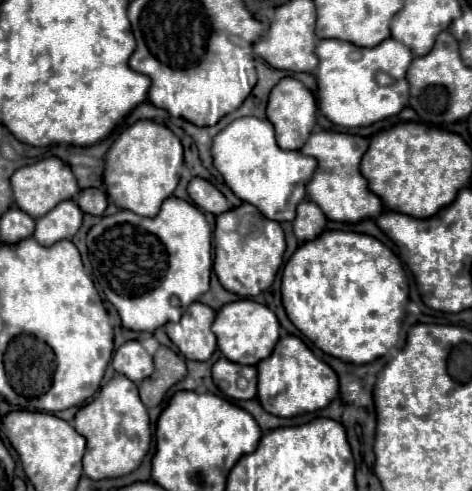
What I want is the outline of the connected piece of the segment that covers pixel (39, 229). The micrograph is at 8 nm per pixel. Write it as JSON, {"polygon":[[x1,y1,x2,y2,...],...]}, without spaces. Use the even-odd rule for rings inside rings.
{"polygon":[[73,199,61,201,51,213,37,219,33,237,41,245,53,245,61,239,73,239,73,235,79,231,83,219,83,211,77,207]]}

